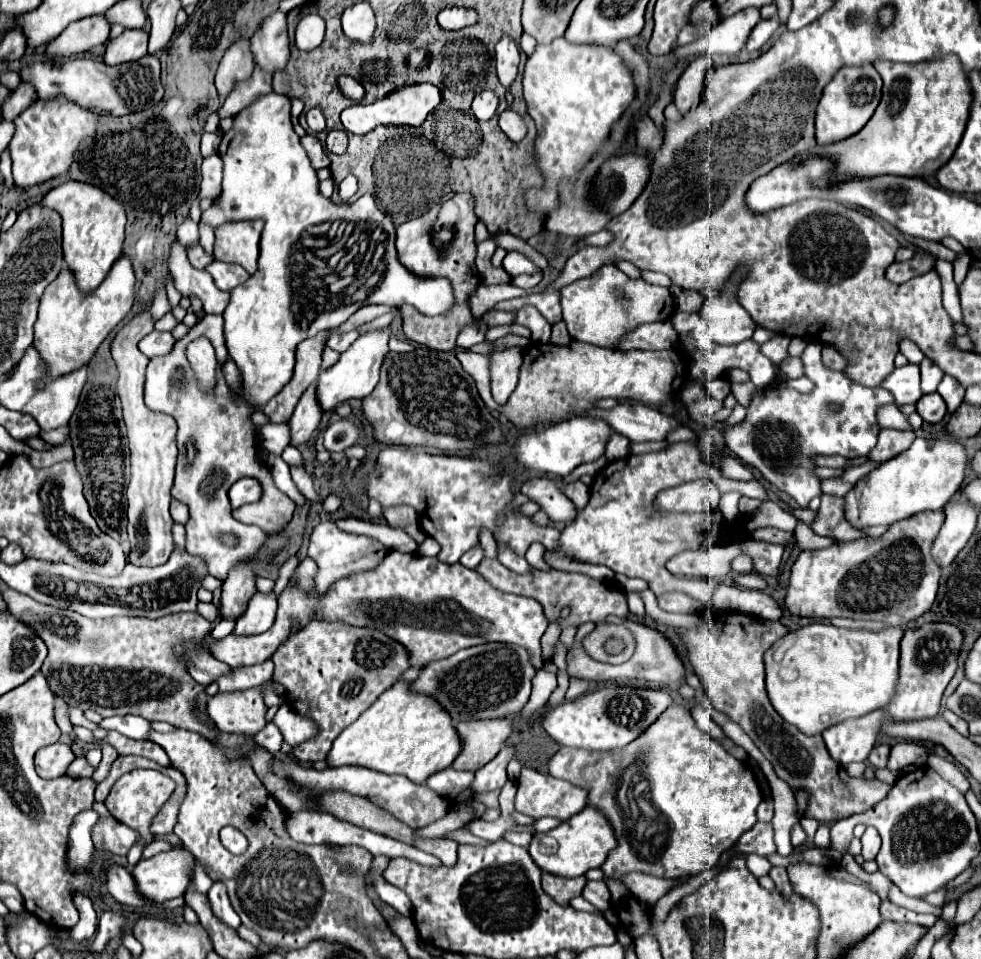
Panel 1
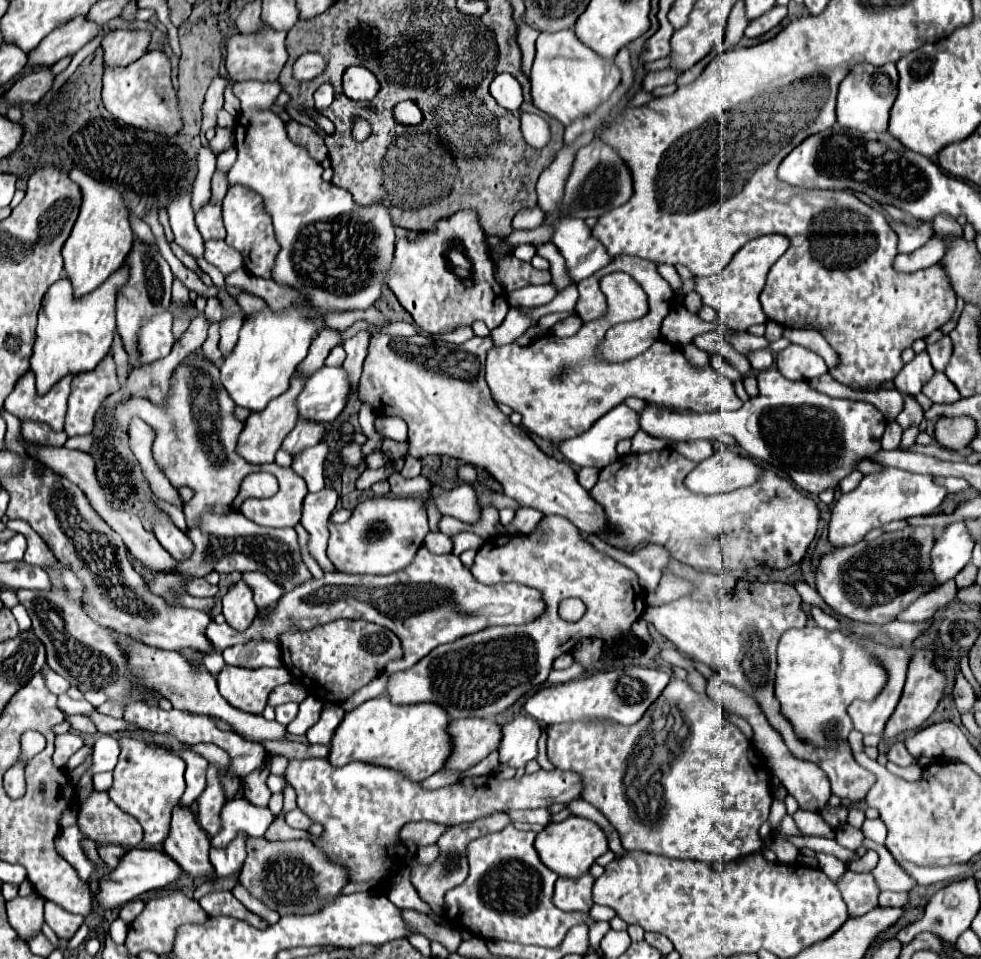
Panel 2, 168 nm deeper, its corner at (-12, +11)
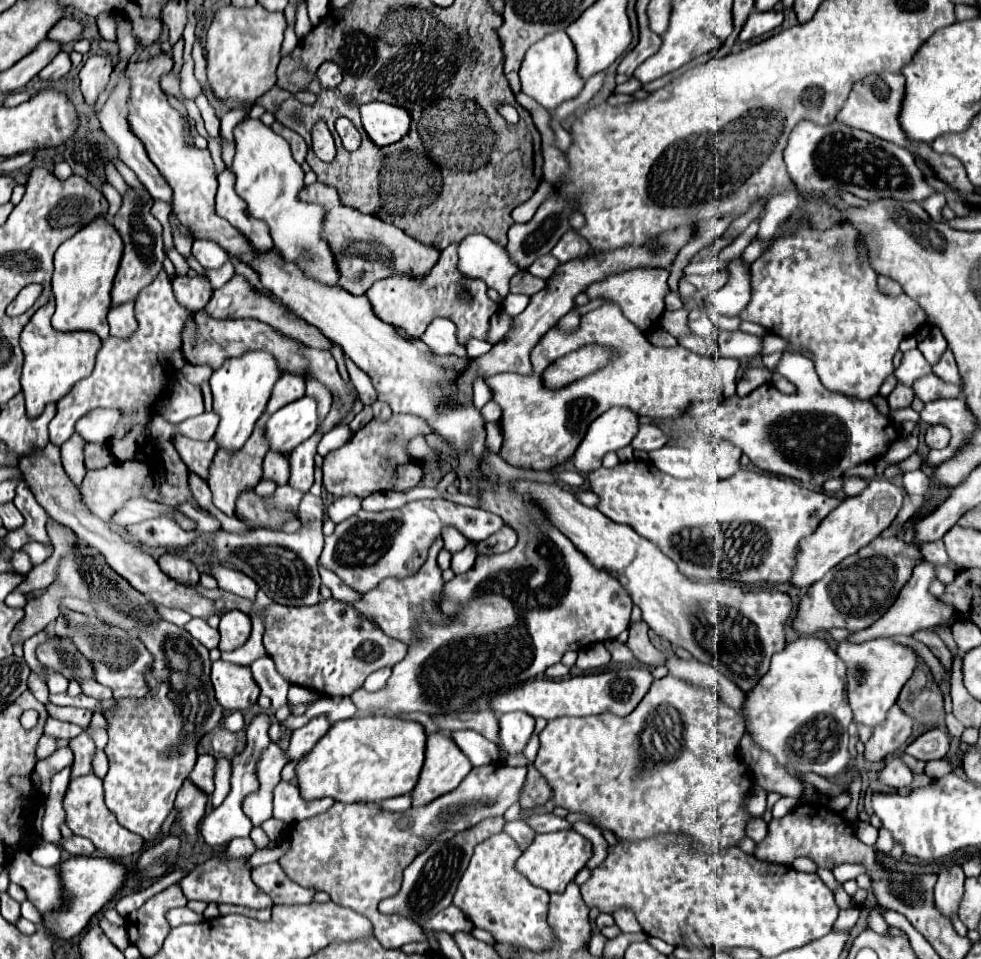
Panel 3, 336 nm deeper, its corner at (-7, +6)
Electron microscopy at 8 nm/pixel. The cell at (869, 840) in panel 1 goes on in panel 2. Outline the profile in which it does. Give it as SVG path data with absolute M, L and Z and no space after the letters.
M880 818L866 820L864 826L862 826L862 834L866 838L874 840L876 844L884 844L884 840L886 840L886 826L884 826L884 822Z

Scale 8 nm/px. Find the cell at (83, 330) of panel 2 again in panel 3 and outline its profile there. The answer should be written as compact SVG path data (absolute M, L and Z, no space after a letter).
M49 301L41 307L31 323L21 333L21 349L25 353L25 365L21 375L21 387L27 403L27 417L35 419L43 413L47 403L57 403L65 397L71 387L91 375L95 365L95 355L101 347L101 339L89 331L75 331L75 333L59 333L51 327L51 315L55 311L55 303Z

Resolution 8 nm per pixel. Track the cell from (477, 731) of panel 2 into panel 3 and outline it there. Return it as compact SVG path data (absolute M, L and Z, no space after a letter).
M429 735L425 747L425 765L415 789L411 791L411 807L423 807L453 791L471 769L471 761L461 753L449 735Z

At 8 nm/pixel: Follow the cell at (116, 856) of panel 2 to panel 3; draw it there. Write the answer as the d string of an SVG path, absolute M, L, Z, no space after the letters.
M71 835L69 839L61 837L59 847L61 847L63 851L67 851L69 855L85 855L85 857L93 855L93 851L95 851L93 843L87 841L87 839L83 839L83 837L79 837L79 835Z

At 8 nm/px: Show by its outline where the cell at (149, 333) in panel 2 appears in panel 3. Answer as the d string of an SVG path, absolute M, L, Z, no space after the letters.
M131 303L111 307L107 321L111 327L111 335L115 335L115 337L131 337L131 333L137 329L137 321L133 315Z

